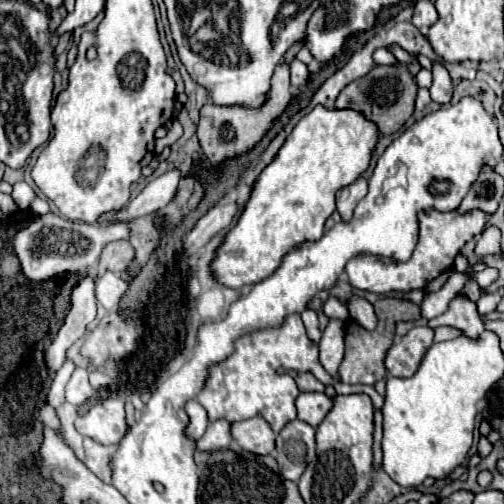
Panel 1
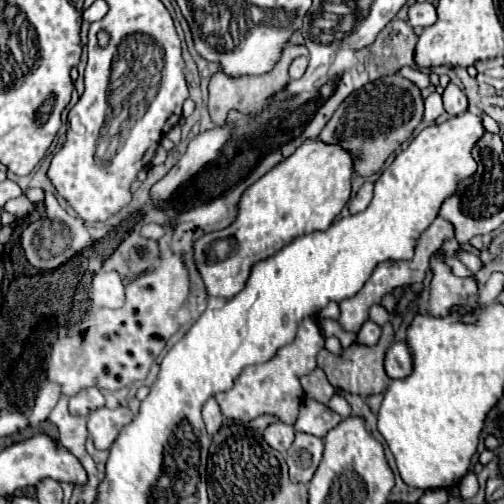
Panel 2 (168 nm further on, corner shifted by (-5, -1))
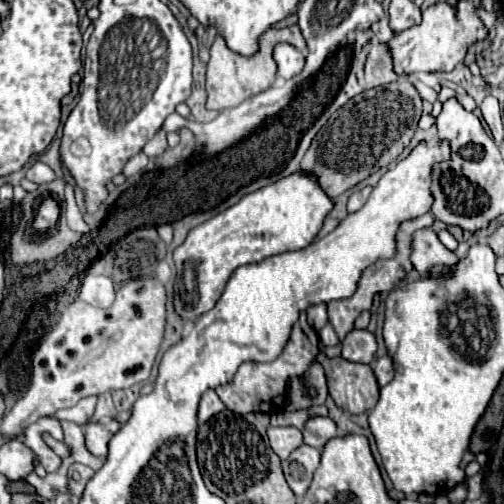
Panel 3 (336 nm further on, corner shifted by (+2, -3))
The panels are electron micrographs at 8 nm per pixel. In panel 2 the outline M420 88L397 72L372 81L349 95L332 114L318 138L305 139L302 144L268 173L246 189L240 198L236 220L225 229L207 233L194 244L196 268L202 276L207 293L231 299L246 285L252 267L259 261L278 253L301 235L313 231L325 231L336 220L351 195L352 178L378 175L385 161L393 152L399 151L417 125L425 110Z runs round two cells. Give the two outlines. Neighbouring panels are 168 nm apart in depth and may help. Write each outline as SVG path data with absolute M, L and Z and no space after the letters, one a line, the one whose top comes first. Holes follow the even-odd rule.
M397 72L386 75L377 81L372 81L349 95L343 103L338 106L336 112L332 114L326 126L322 129L318 138L327 143L343 146L344 149L352 153L354 159L354 170L356 176L367 178L378 175L383 170L385 161L393 152L399 151L401 145L408 140L417 125L421 123L425 110L424 99L420 94L420 88L413 85L412 81L402 77Z
M320 138L305 139L290 156L277 163L243 192L236 220L230 226L207 233L194 244L195 267L202 276L207 293L210 296L231 299L244 289L252 267L256 263L272 257L301 235L328 229L347 205L353 177L355 177L354 159L350 151L341 145L322 141Z

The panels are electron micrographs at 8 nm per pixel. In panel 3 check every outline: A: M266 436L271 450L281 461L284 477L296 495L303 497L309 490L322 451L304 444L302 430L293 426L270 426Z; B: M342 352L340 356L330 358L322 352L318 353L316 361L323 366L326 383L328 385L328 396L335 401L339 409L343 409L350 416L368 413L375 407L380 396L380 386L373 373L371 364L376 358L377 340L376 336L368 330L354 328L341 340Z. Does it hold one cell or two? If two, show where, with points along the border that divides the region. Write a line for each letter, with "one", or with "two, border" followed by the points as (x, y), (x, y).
A: two, border (304, 444), (301, 444), (287, 458), (281, 461)
B: two, border (339, 356), (352, 362), (368, 363), (370, 365)

